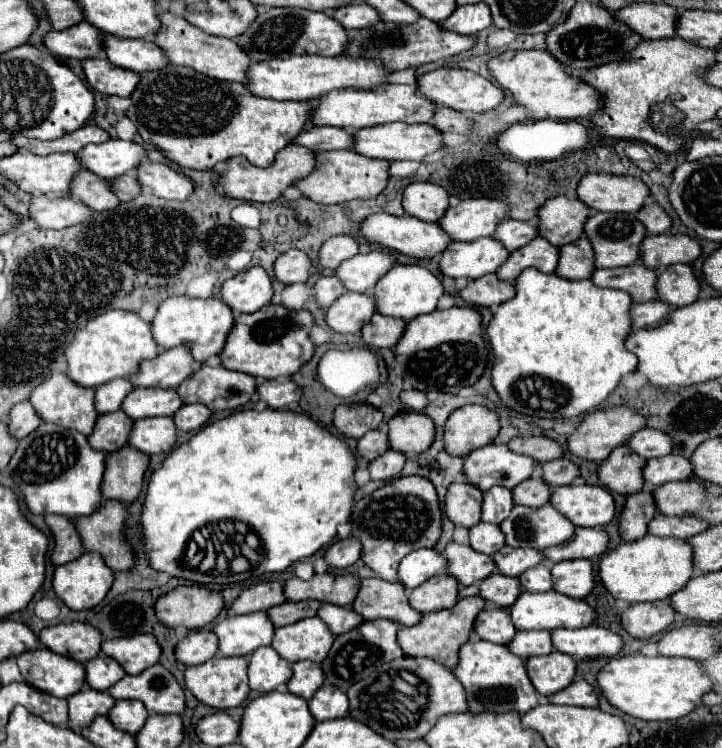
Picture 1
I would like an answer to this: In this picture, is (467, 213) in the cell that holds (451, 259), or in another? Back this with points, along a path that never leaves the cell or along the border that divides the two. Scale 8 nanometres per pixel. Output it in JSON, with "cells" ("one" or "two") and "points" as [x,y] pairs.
{"cells":"two","points":[[453,241],[472,242],[476,241],[476,239],[492,236]]}

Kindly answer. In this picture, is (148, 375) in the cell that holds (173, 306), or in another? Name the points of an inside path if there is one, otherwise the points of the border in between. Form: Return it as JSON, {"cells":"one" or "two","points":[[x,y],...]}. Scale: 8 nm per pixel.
{"cells":"two","points":[[160,351],[166,349],[173,349],[174,347],[179,346],[188,346],[188,349],[192,352],[192,357],[194,358],[195,362]]}

